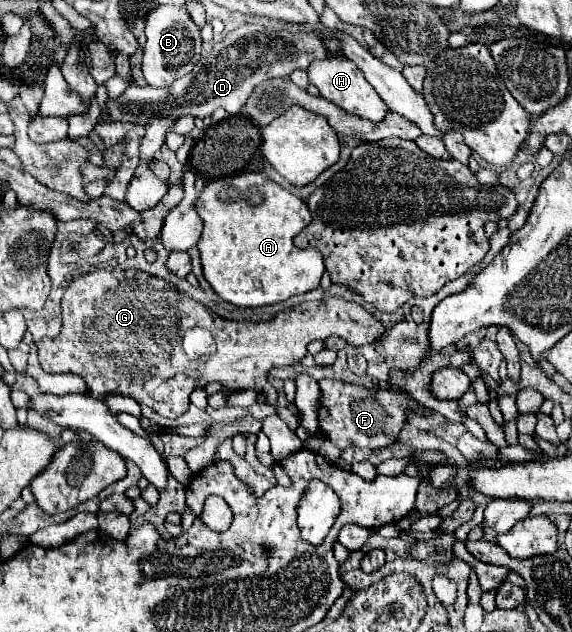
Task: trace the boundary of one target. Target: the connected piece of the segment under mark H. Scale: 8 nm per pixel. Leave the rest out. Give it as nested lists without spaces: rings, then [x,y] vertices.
[[[332,56],[326,60],[314,60],[308,68],[308,76],[310,82],[320,90],[320,96],[324,96],[326,100],[338,104],[340,108],[344,108],[350,114],[362,116],[366,120],[382,120],[382,116],[388,112],[386,104],[382,102],[382,98],[378,96],[378,92],[368,84],[368,80],[364,78],[362,70],[348,58],[344,56]]]

